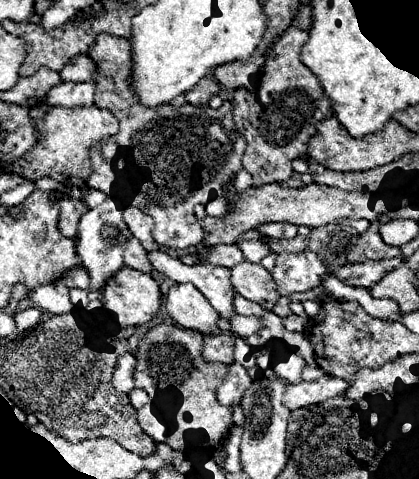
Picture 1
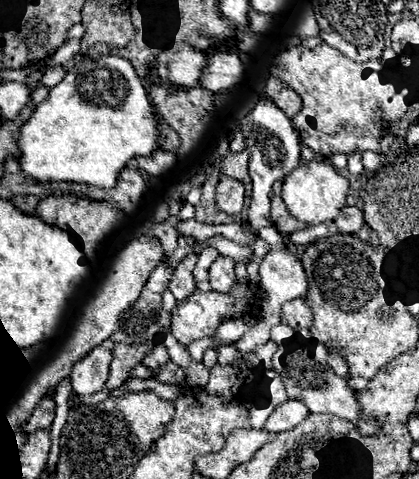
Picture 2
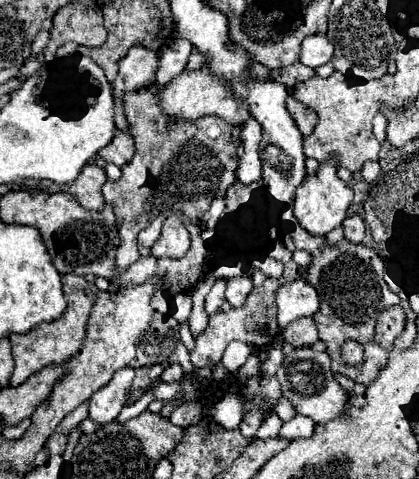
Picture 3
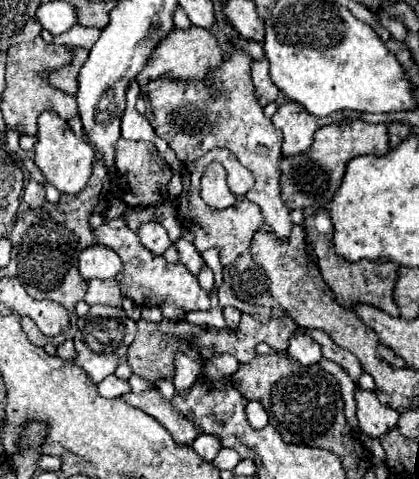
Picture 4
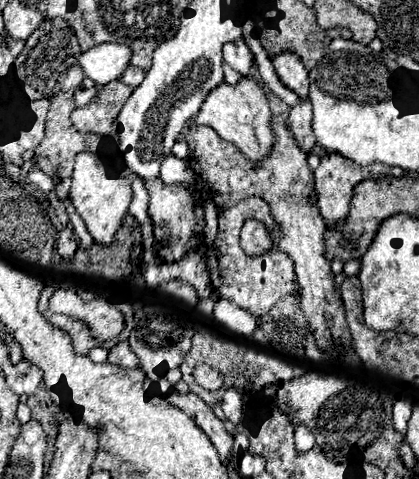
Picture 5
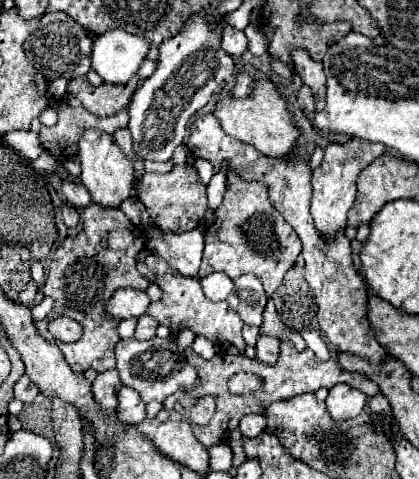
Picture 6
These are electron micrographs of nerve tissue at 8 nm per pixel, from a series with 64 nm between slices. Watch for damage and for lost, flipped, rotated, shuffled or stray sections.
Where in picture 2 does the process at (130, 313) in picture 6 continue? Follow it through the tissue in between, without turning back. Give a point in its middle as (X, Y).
(282, 277)

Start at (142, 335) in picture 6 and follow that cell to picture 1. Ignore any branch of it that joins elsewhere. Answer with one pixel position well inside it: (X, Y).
(215, 349)

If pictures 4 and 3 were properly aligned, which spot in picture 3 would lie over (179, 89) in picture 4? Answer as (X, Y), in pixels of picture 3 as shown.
(200, 139)

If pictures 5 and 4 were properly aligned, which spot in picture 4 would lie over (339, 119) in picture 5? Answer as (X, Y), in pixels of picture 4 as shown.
(298, 68)

